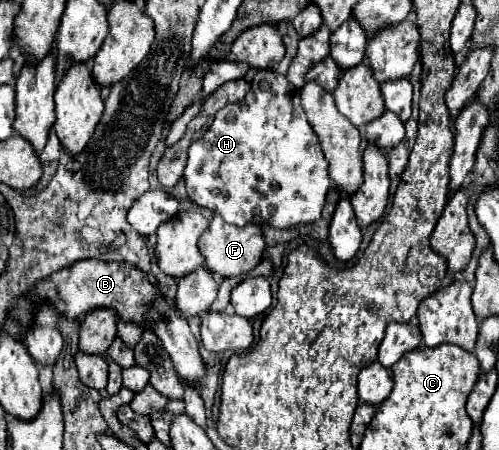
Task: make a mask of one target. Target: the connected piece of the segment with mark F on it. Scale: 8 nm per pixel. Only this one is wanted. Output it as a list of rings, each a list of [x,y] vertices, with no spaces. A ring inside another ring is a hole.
[[[214,216],[210,222],[210,228],[202,234],[198,248],[200,248],[200,254],[204,256],[204,266],[212,274],[220,274],[222,278],[234,278],[250,272],[262,260],[262,252],[266,244],[262,240],[260,226],[244,226],[242,230],[236,230],[236,226],[230,226],[222,222],[222,218]]]

